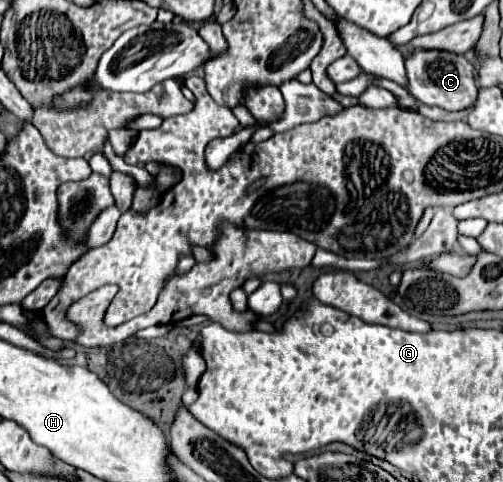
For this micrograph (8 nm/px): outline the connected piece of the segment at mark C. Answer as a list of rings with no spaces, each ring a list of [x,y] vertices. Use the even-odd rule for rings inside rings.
[[[414,49],[410,57],[406,57],[406,75],[408,75],[408,89],[410,93],[426,105],[438,105],[446,111],[460,111],[470,107],[478,97],[478,87],[474,81],[474,67],[472,63],[458,53],[450,51],[426,51]]]

